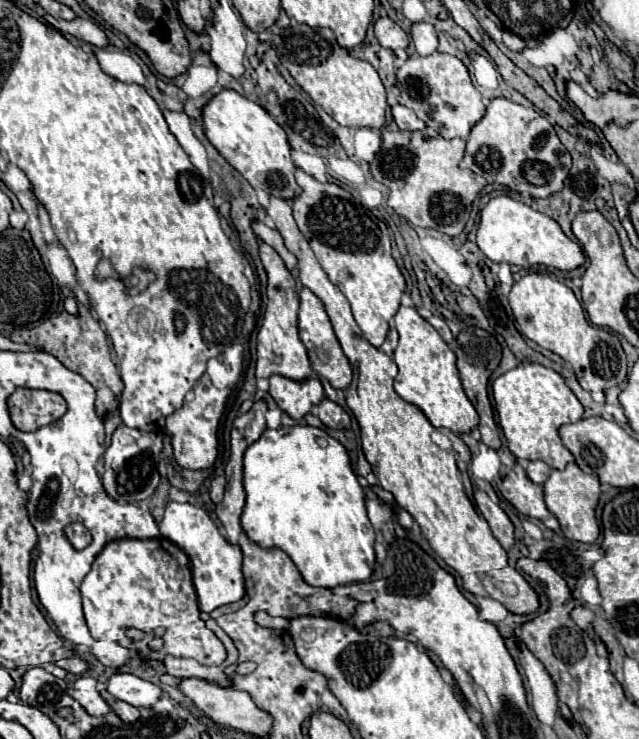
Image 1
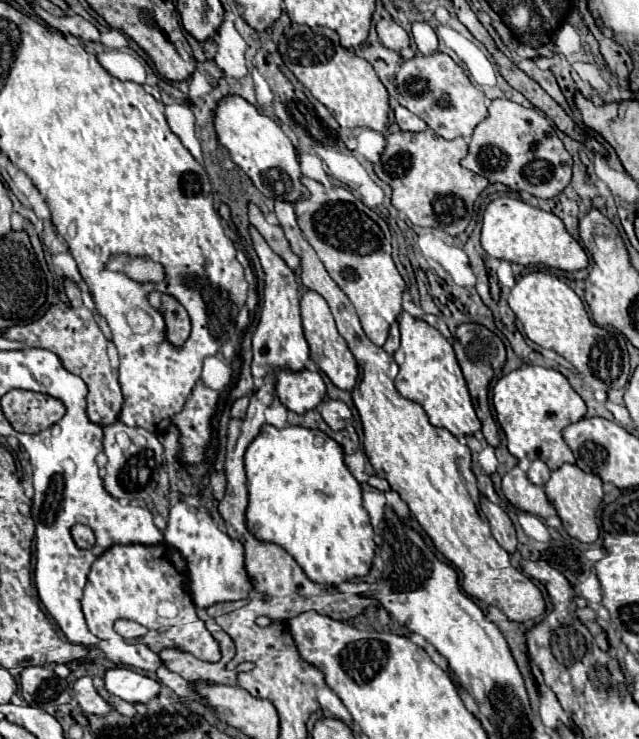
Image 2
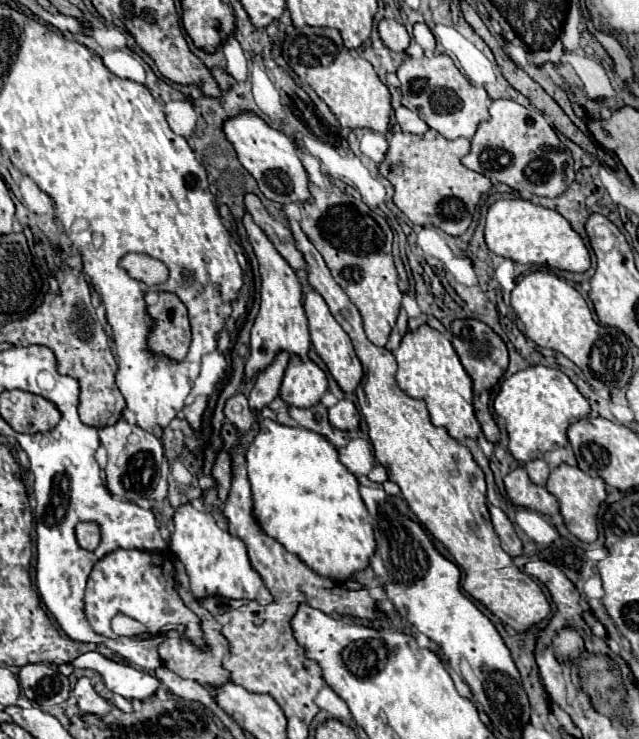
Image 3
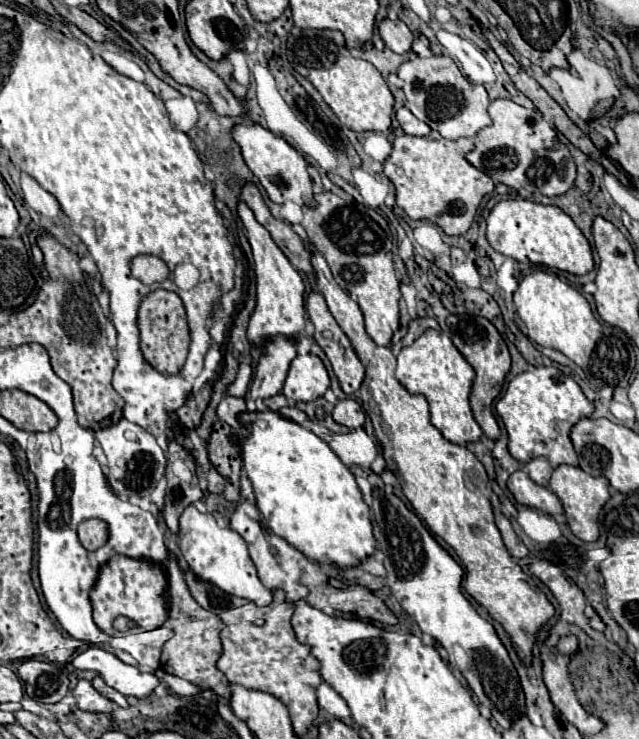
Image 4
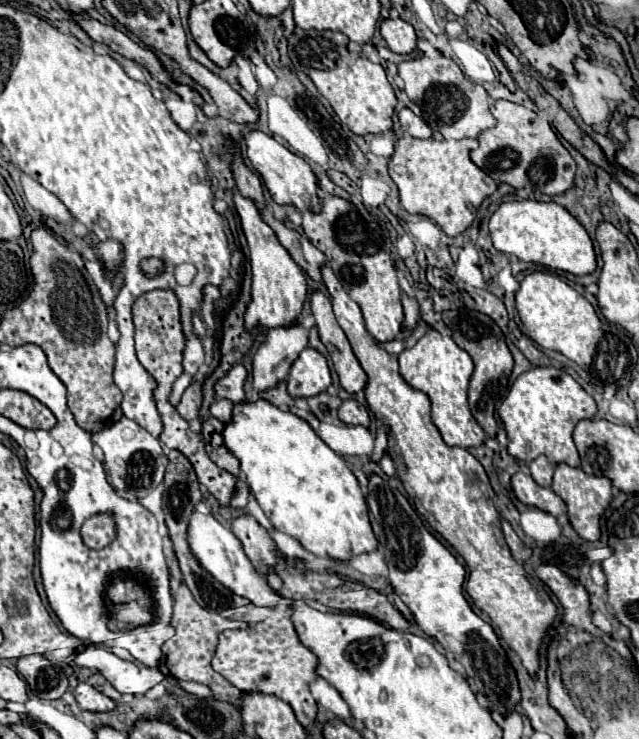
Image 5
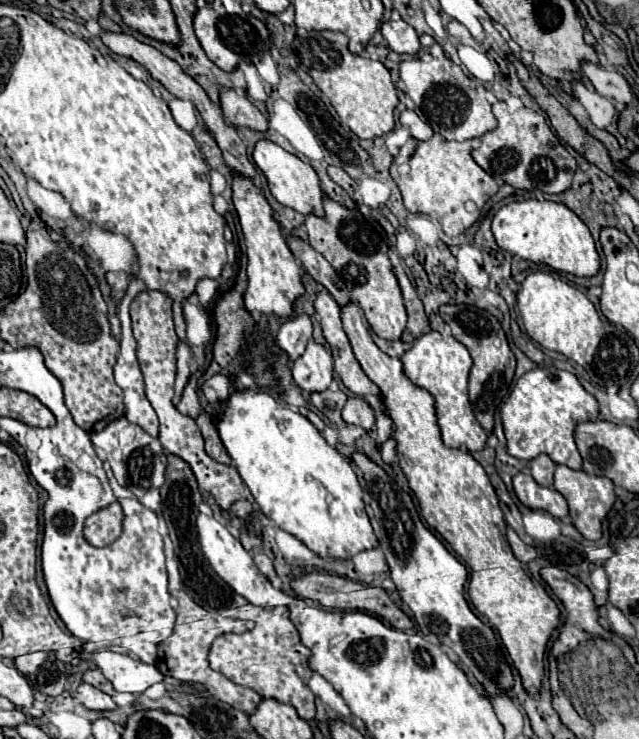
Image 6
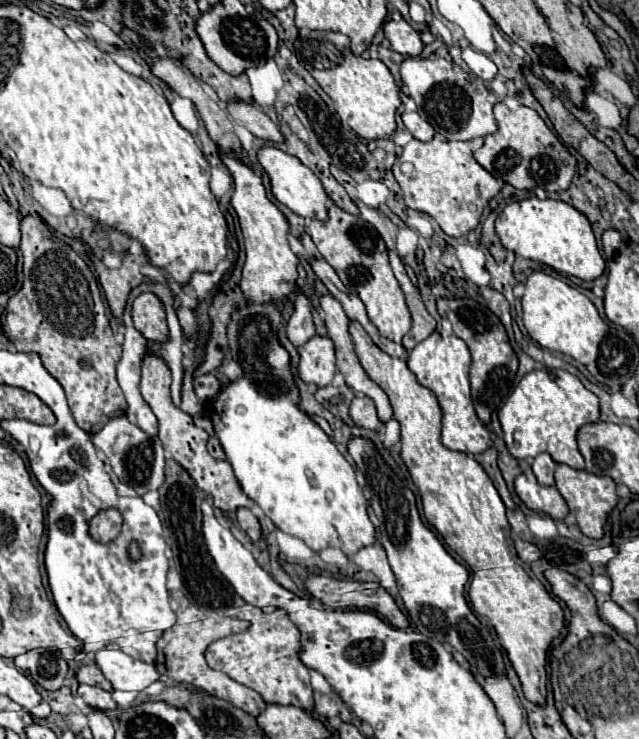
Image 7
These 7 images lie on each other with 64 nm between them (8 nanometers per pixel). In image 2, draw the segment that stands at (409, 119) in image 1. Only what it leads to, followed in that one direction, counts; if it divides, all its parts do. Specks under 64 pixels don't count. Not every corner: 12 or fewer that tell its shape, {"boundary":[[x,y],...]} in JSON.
{"boundary":[[404,106],[394,108],[400,130],[422,132],[426,122]]}

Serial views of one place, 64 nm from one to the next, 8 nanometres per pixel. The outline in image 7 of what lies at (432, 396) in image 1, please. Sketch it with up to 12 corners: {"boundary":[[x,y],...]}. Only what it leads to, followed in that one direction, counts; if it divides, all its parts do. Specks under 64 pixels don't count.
{"boundary":[[432,332],[406,360],[442,408],[442,444],[480,454],[470,352]]}

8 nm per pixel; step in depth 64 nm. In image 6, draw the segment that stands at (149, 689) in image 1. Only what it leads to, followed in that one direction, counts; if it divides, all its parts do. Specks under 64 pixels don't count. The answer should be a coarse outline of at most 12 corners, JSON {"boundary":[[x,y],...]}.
{"boundary":[[106,648],[82,652],[116,692],[142,694],[164,680],[156,666]]}

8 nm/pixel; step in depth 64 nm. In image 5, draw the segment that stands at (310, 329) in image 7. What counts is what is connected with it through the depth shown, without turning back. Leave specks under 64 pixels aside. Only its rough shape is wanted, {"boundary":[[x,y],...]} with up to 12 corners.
{"boundary":[[298,326],[268,330],[254,356],[256,392],[276,388],[308,344]]}

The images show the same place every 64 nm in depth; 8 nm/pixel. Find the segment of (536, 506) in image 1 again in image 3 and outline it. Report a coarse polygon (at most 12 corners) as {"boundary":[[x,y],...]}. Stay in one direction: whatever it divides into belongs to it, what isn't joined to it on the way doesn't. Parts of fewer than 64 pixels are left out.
{"boundary":[[524,468],[504,478],[516,506],[558,514],[558,502],[546,488],[532,484]]}

